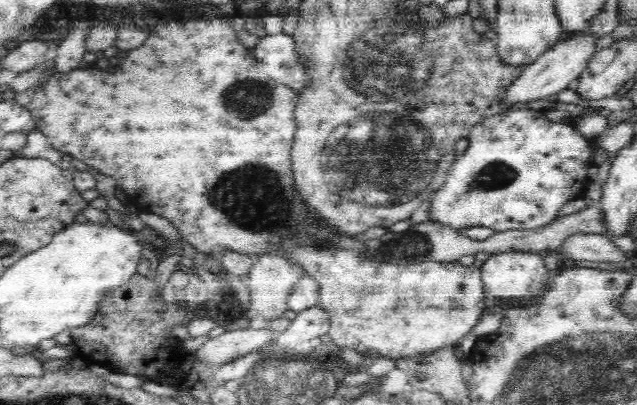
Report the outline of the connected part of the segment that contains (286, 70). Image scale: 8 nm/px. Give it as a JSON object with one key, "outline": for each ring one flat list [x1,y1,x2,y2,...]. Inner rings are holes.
{"outline":[[285,33,261,37,251,49,256,63,277,84,301,90,308,77,297,62,292,35]]}

